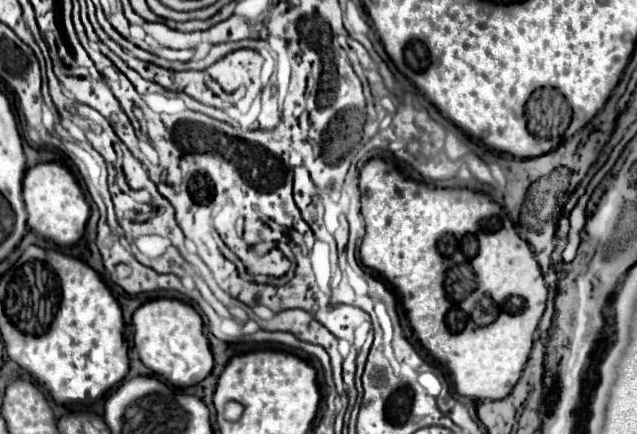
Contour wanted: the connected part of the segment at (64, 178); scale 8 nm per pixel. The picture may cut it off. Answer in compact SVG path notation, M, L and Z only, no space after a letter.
M46 161L30 167L22 181L22 195L28 211L28 227L34 233L52 239L58 245L74 245L84 235L84 225L90 217L90 207L74 175L64 165Z

